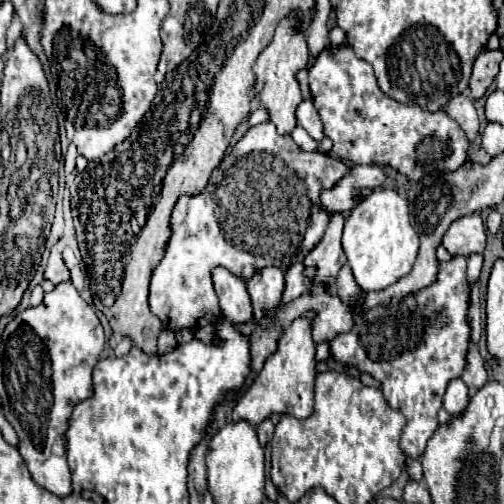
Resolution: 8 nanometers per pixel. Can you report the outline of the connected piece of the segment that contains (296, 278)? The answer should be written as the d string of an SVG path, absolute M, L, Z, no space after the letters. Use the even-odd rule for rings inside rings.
M301 262L293 264L293 266L287 270L285 282L287 282L287 284L285 284L285 292L283 292L281 304L287 304L287 302L291 302L293 298L301 296L303 292L309 292L309 290L311 290L309 278L303 276L303 264L301 264Z

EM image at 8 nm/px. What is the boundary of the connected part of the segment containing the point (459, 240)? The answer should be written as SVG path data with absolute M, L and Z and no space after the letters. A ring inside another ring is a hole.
M471 214L455 220L443 236L443 246L453 256L467 258L471 254L483 254L485 244L487 244L485 224L479 214Z

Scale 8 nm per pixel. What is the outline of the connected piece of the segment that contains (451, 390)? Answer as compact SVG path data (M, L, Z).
M455 378L449 382L445 398L443 398L443 408L449 412L449 416L459 416L463 408L467 408L469 400L469 390L461 378Z

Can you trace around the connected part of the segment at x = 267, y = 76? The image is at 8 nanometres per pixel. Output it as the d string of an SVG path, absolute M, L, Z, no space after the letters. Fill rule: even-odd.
M295 12L285 16L277 26L271 44L261 52L261 56L257 58L255 68L253 68L255 78L257 78L255 92L259 94L261 106L265 106L269 110L271 122L277 126L279 134L289 134L295 128L295 124L297 124L295 110L297 110L299 102L303 100L295 74L301 68L307 68L309 52L307 52L307 36L301 28L297 28L297 24L299 24L299 16Z

